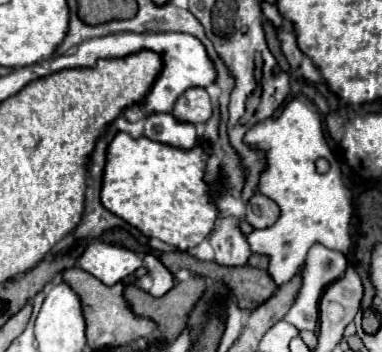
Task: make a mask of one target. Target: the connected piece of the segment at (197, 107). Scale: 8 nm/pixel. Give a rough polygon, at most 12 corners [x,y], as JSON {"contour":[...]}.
{"contour":[[203,87],[187,89],[173,107],[185,123],[211,117],[211,97]]}

